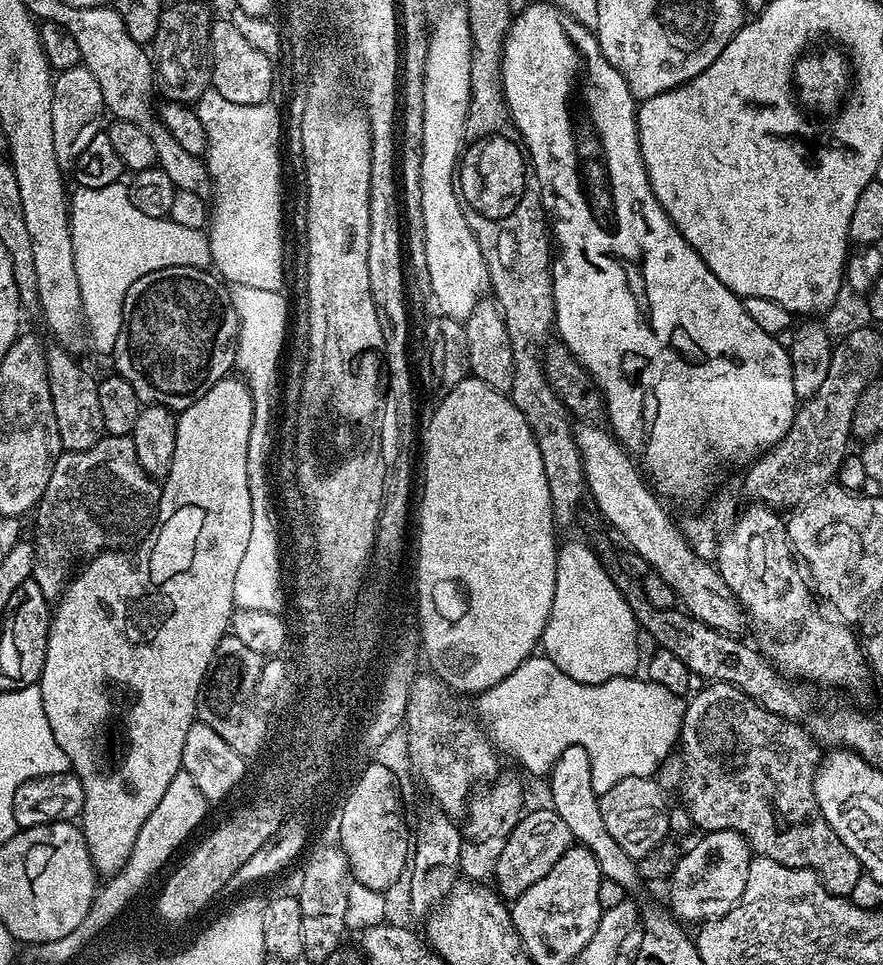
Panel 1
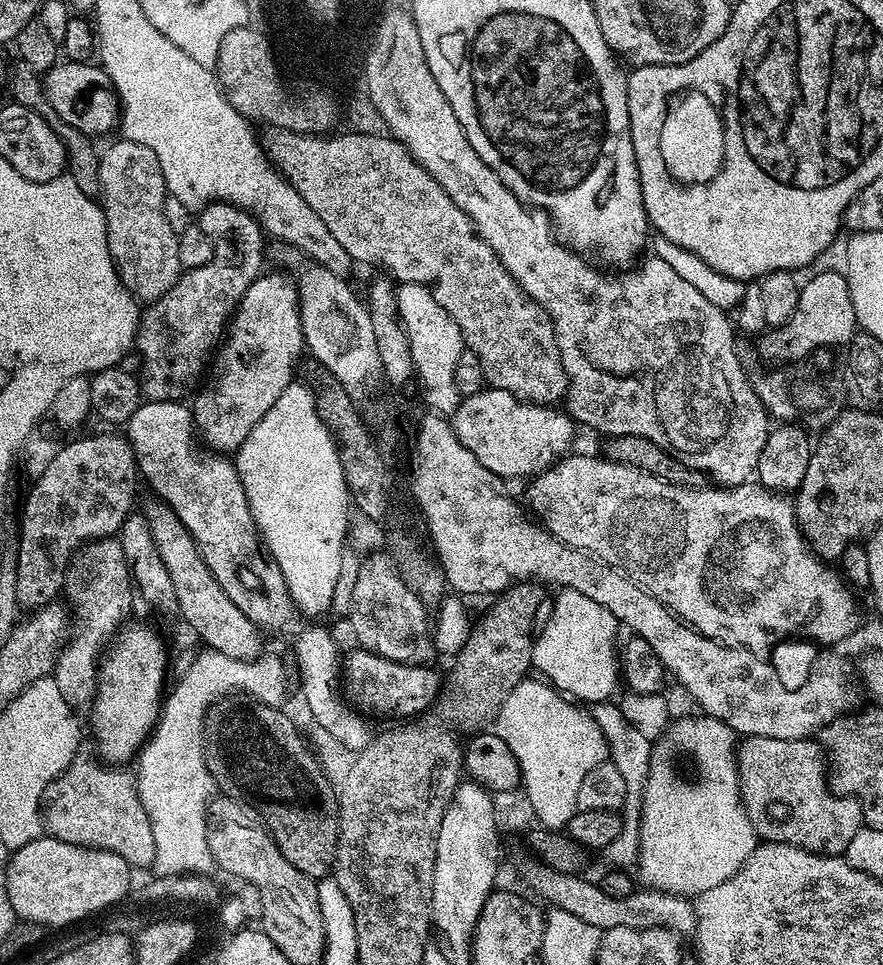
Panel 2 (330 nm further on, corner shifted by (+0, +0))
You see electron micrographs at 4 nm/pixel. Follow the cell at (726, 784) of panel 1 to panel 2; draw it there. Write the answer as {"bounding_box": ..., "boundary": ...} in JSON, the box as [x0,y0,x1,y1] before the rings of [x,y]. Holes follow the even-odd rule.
{"bounding_box":[736,737,865,856],"boundary":[[[743,737],[736,750],[736,769],[740,779],[740,800],[761,841],[798,846],[823,856],[840,856],[850,846],[854,834],[865,827],[864,811],[855,796],[840,796],[832,791],[826,775],[826,753],[815,739]]]}

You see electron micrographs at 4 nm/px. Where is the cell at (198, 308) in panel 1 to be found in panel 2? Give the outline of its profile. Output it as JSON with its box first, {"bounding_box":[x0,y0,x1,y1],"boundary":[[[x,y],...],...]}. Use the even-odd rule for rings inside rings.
{"bounding_box":[135,202,266,401],"boundary":[[[223,202],[224,204],[208,204],[200,212],[198,227],[212,239],[214,256],[206,266],[187,269],[162,298],[151,301],[141,311],[140,324],[136,328],[135,355],[140,355],[140,390],[145,401],[177,400],[183,401],[187,392],[191,393],[197,387],[196,379],[204,372],[204,363],[217,351],[226,325],[231,321],[240,299],[246,290],[261,275],[264,264],[264,240],[266,233],[260,226],[260,221],[251,211],[239,204]]]}

